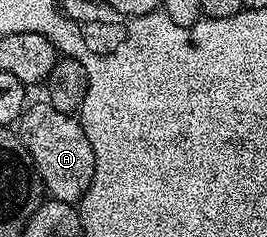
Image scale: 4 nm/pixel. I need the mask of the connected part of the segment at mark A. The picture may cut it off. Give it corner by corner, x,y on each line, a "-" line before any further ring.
48,102
41,103
31,103
20,117
22,142
34,160
34,167
45,191
53,199
77,205
92,182
94,173
92,146
84,134
81,123
71,113
56,110

